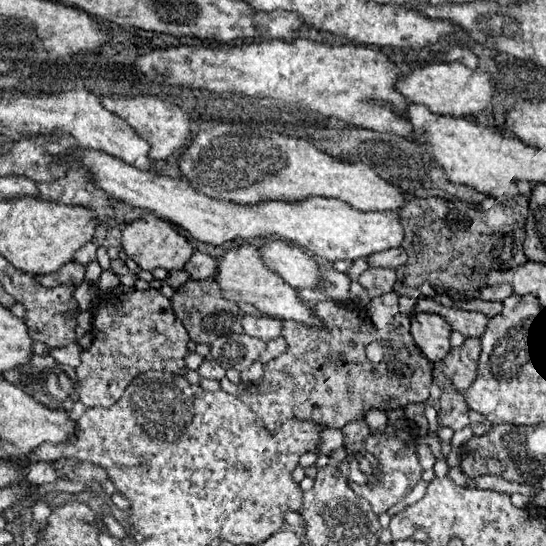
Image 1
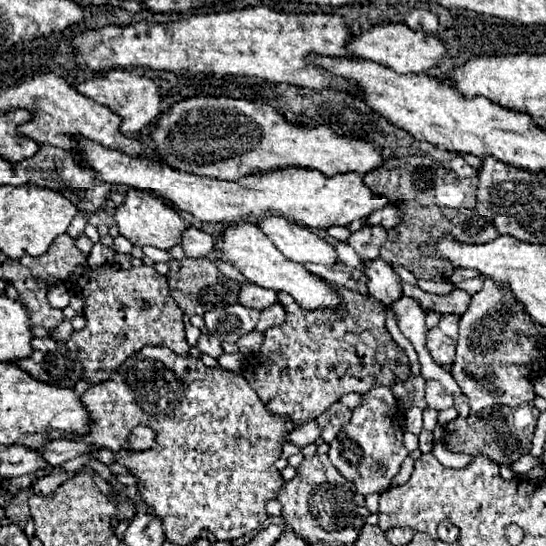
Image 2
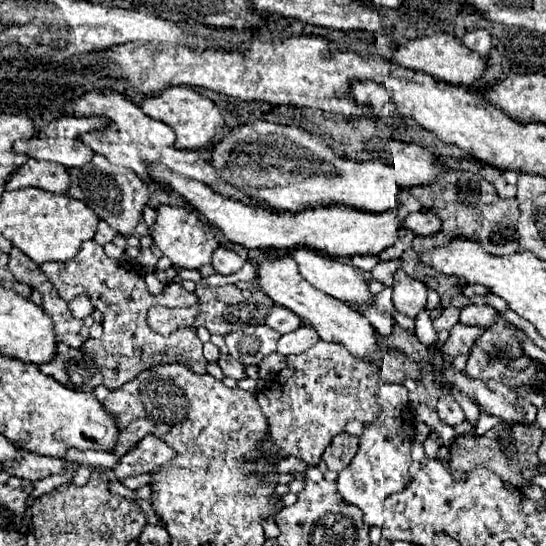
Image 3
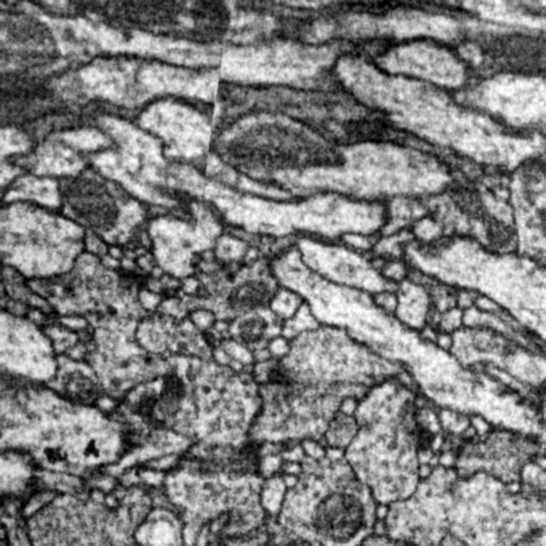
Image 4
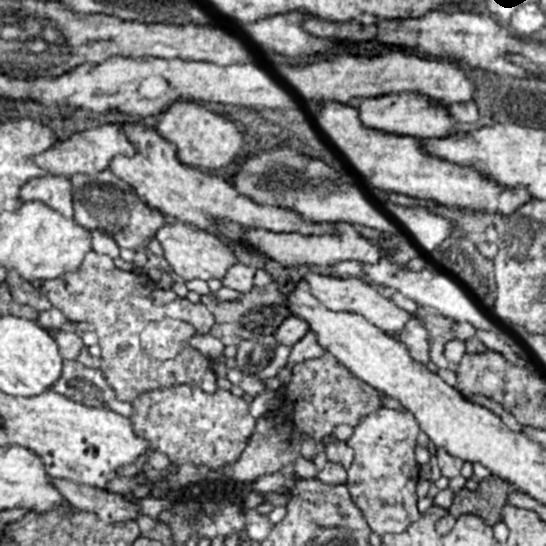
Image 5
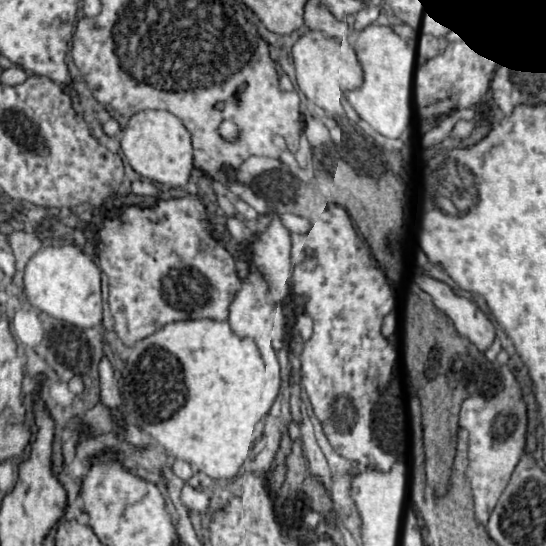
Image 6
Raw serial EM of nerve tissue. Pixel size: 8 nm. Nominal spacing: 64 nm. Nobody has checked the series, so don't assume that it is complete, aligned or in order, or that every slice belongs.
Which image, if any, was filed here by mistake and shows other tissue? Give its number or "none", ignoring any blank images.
6

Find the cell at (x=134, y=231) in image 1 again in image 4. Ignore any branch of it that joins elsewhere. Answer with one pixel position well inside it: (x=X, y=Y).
(x=179, y=248)

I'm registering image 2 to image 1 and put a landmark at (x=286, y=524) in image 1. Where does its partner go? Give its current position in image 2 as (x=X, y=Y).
(x=274, y=514)

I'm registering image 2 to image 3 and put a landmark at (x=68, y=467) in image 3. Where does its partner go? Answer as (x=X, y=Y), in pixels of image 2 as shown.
(x=61, y=460)

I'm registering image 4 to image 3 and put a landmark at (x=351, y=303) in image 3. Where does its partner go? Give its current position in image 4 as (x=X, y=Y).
(x=349, y=284)

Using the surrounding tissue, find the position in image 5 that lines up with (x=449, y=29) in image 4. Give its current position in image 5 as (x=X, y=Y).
(x=445, y=81)

